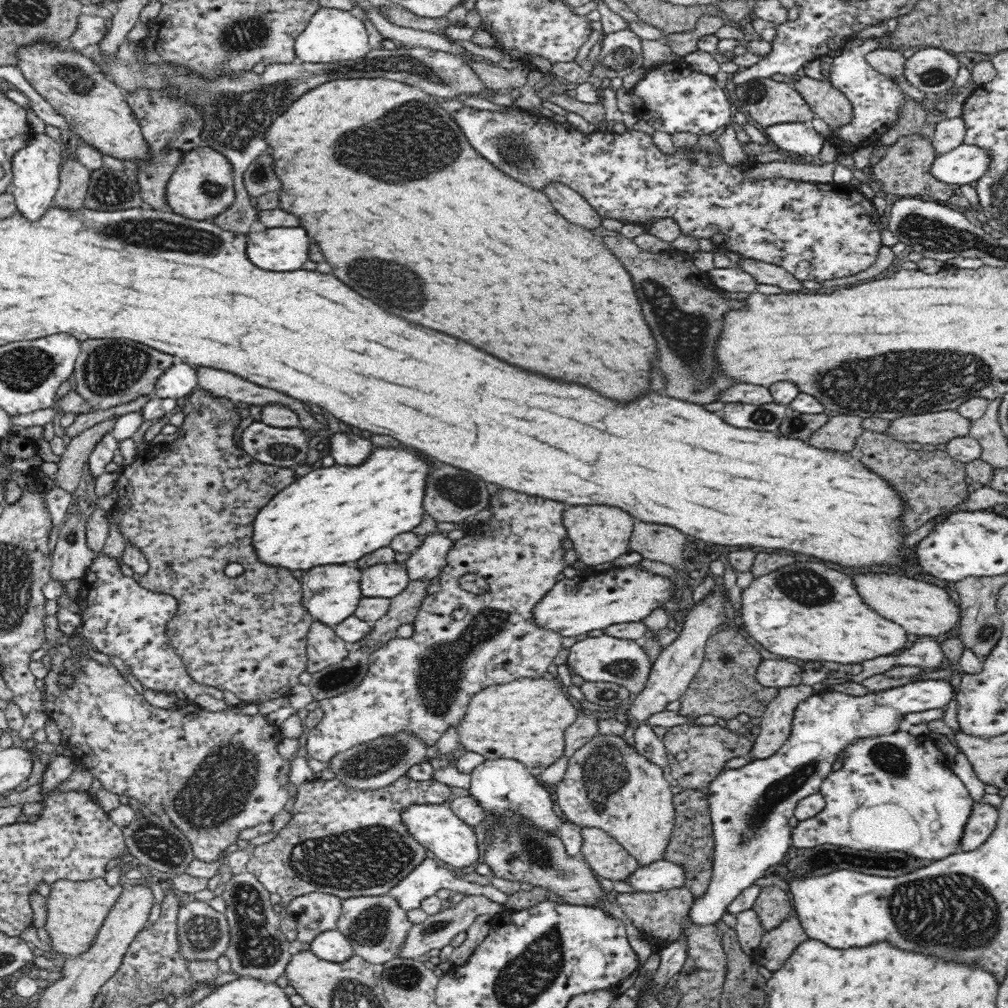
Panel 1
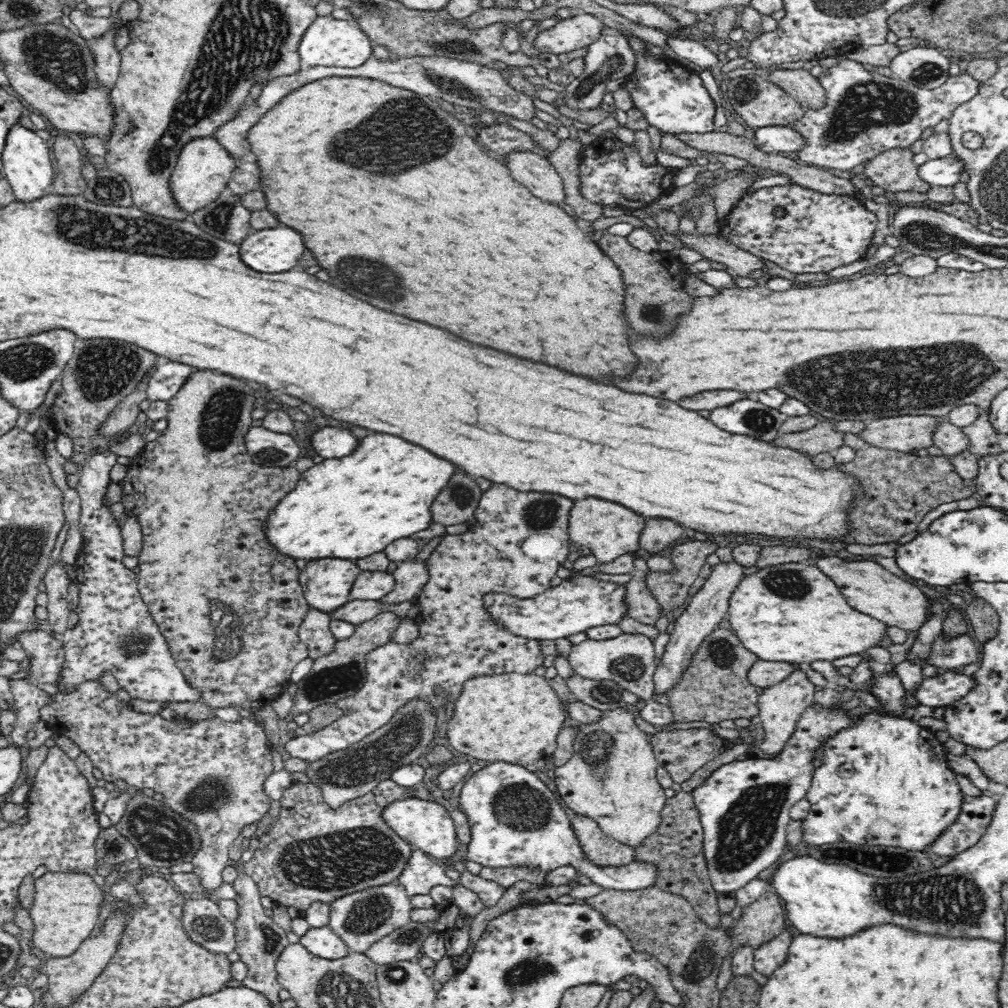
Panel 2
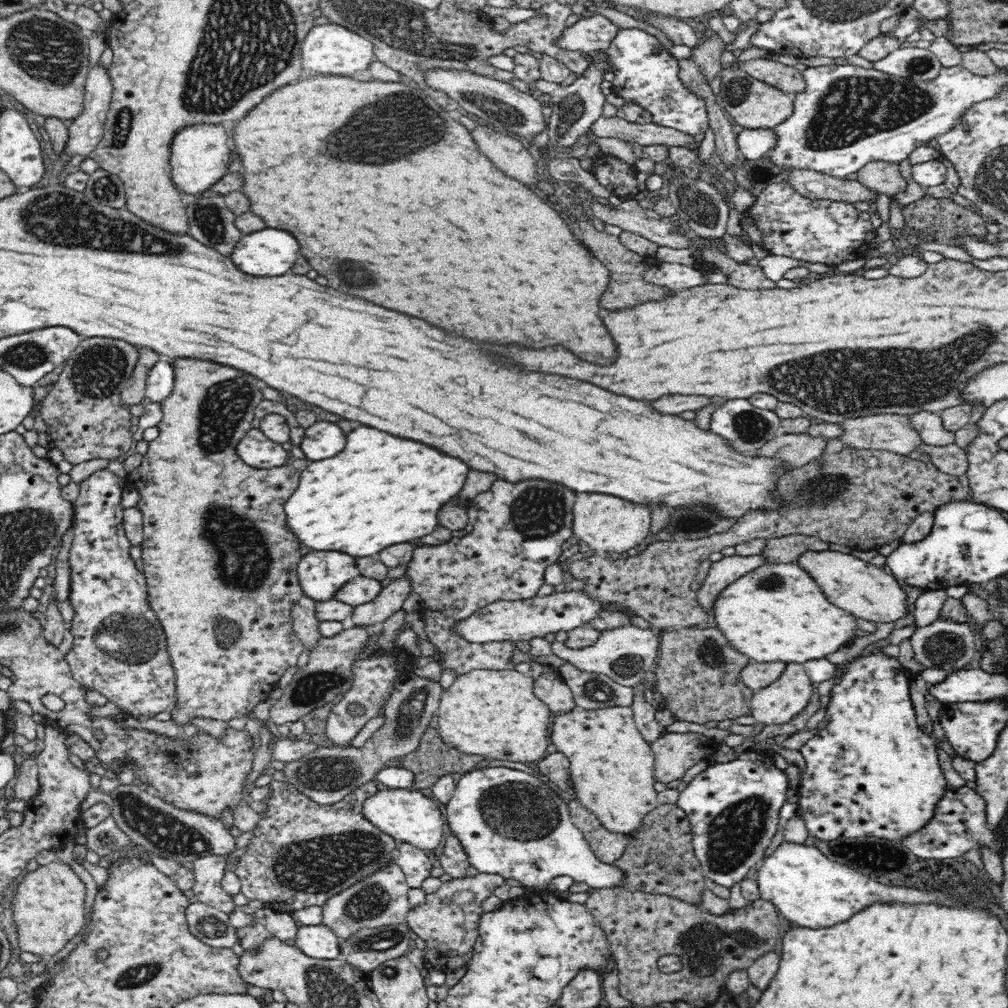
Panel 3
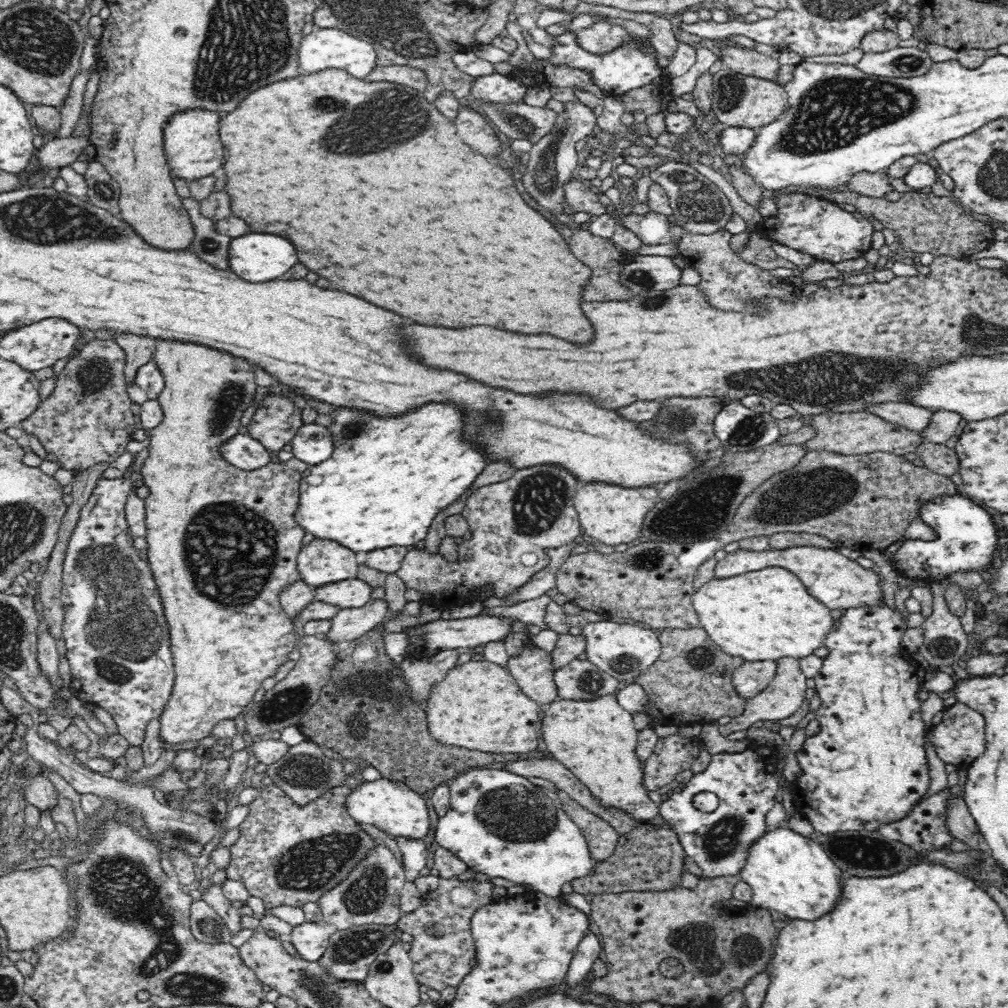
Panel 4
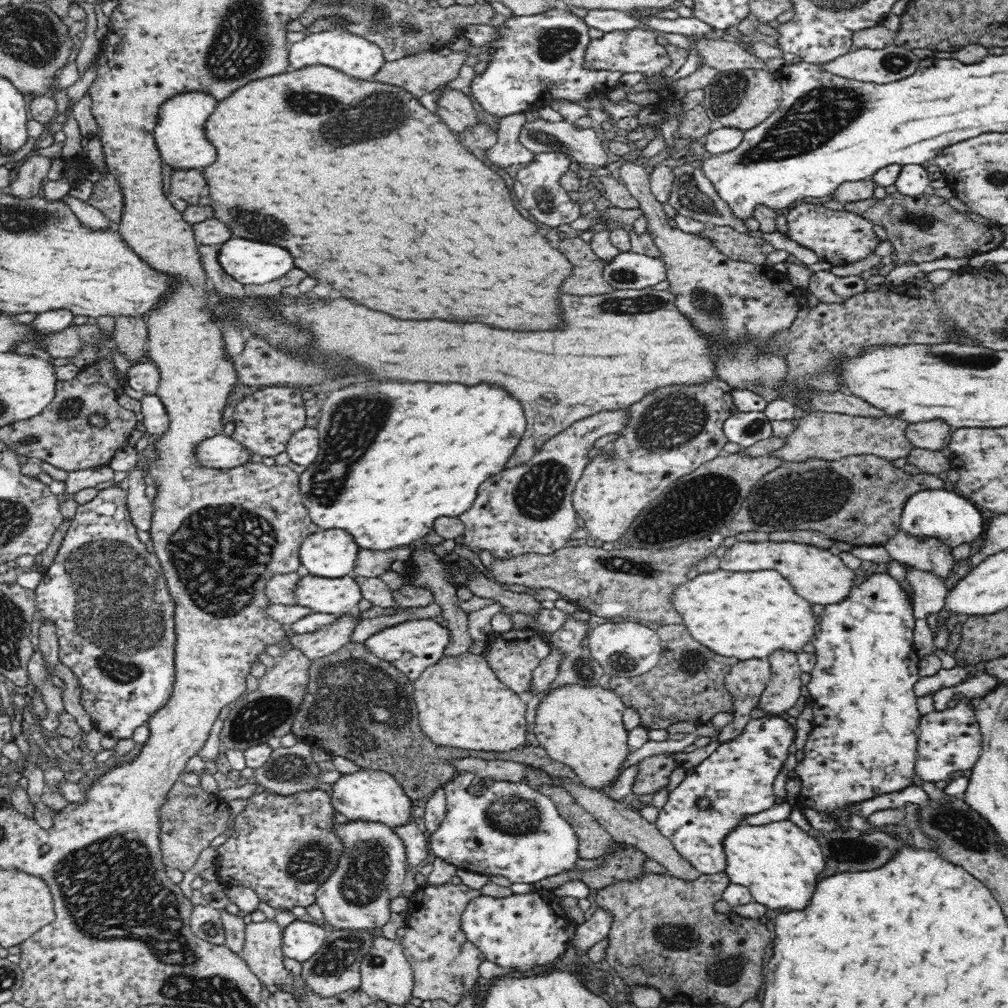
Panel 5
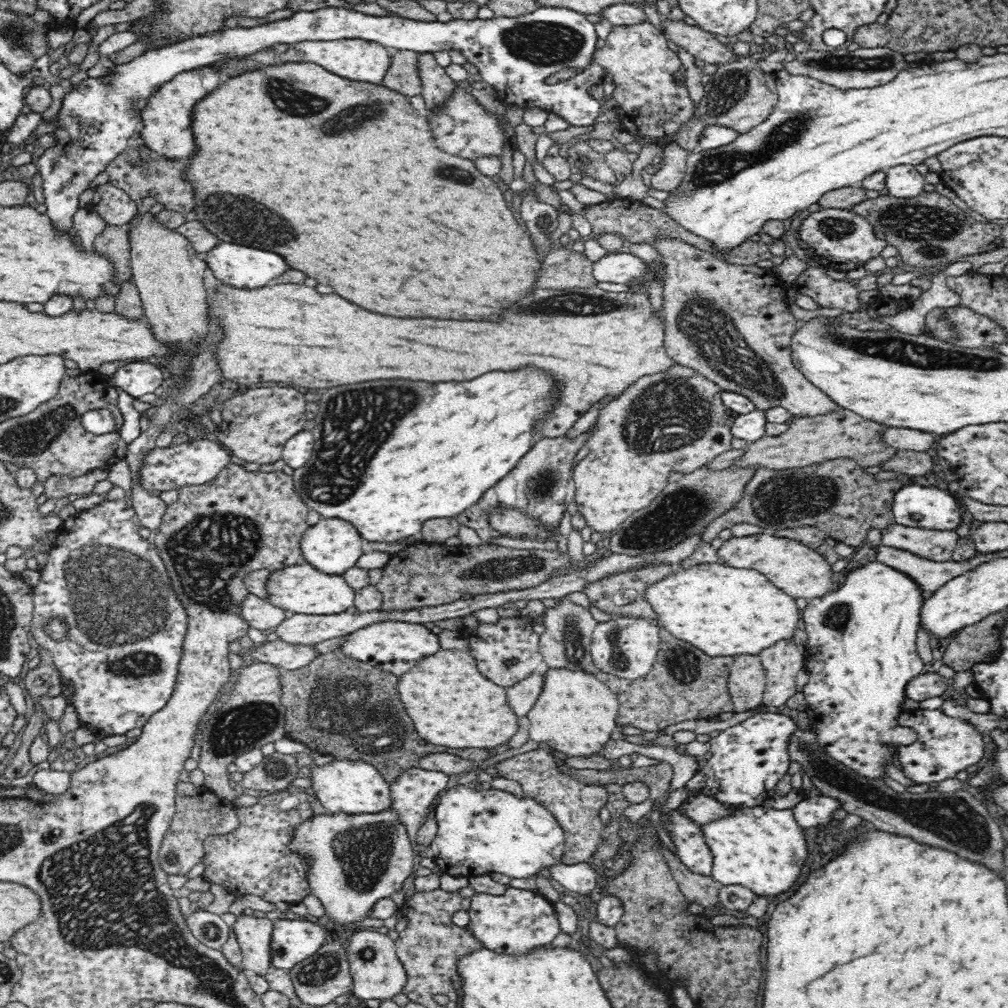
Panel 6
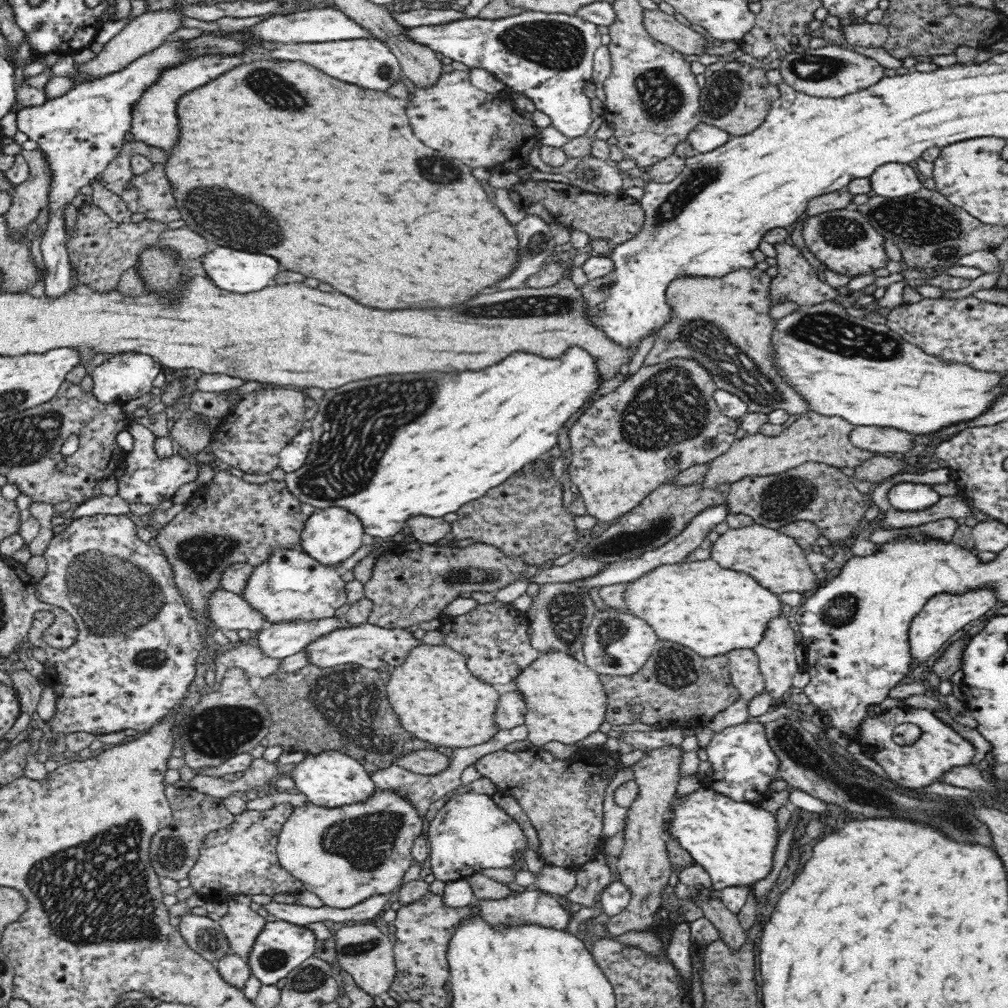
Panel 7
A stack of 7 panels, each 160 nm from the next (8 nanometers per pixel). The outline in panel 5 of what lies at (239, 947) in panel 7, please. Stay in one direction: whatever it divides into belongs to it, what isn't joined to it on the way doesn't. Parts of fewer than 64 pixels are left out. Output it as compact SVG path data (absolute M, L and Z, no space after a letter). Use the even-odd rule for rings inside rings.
M274 919L246 925L242 959L262 985L282 985L283 992L292 994L293 977L284 967L281 948L282 928Z

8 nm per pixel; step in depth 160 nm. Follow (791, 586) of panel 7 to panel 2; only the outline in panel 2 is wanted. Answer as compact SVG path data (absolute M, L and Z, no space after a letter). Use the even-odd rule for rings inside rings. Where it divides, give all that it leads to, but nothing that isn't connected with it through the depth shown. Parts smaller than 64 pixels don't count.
M733 558L726 562L720 561L712 566L710 576L706 578L702 588L690 598L683 613L675 620L674 627L670 629L670 642L668 642L663 658L653 674L655 692L664 694L668 688L672 688L672 684L682 676L682 670L686 670L686 666L690 664L694 650L698 650L710 632L717 629L722 618L726 618L730 594L745 577L745 568L746 566L738 564ZM818 558L816 566L830 576L830 580L840 588L846 602L868 616L879 620L888 626L897 626L902 630L918 630L926 622L928 611L928 599L920 590L920 587L913 582L905 581L901 577L890 573L874 561L844 560L844 558Z

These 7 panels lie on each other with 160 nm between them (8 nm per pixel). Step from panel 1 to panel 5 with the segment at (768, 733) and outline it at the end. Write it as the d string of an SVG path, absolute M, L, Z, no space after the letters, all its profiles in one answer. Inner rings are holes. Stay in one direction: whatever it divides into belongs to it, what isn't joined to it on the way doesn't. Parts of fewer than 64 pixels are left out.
M776 650L767 658L771 668L771 679L761 694L757 713L780 715L792 708L800 698L802 670L794 652Z

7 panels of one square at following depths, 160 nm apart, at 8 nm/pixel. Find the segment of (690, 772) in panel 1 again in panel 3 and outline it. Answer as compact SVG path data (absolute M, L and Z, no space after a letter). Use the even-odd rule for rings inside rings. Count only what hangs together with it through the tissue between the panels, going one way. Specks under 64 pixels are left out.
M664 732L652 744L654 782L668 783L681 779L694 764L708 759L719 743L701 733Z

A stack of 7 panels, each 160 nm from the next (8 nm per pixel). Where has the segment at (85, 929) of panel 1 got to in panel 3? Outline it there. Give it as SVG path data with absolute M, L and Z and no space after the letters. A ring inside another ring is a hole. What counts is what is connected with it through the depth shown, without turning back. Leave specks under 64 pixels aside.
M52 862L29 872L14 888L12 915L16 924L18 952L42 955L60 952L84 926L86 886L66 864Z

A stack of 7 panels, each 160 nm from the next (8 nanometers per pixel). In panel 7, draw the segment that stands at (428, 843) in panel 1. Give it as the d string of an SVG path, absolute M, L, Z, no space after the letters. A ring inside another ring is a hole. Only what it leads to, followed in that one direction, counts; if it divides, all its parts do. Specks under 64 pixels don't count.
M326 750L320 754L306 753L304 759L295 764L287 776L293 780L295 790L301 791L310 803L328 808L338 808L366 800L376 790L374 781L370 779L362 763L336 750Z

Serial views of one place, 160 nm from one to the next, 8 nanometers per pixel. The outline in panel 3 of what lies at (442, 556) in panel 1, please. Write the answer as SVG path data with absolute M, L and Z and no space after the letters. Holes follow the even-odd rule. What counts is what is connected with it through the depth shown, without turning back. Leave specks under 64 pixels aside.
M405 577L390 582L370 602L354 606L350 619L344 624L358 627L380 627L381 624L402 608L406 596L412 592L410 581Z

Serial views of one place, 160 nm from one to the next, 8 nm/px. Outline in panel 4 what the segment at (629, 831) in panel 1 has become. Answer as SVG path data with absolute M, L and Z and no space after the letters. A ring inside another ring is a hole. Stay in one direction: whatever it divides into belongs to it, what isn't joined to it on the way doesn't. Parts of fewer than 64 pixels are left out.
M616 693L596 696L590 700L556 698L546 707L540 725L547 752L572 771L603 805L621 808L638 821L649 821L659 815L659 804L648 797L649 792L642 783L643 764L635 753L639 730L634 727L632 715L617 701Z

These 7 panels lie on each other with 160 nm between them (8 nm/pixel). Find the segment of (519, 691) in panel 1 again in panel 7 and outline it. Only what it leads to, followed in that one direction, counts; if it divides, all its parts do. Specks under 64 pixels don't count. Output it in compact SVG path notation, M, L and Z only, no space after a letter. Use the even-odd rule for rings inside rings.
M421 643L410 648L404 662L400 666L390 668L388 672L386 696L402 728L407 733L412 732L416 738L435 746L463 749L488 742L498 732L492 716L496 712L500 693L493 685L482 682L470 672L462 653L446 645L430 646Z

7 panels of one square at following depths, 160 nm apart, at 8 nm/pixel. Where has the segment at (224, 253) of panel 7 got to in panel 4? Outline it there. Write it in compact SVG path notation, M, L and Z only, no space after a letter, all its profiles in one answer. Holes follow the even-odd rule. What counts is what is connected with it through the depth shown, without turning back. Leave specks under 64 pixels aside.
M246 233L231 239L228 248L229 270L248 282L268 282L288 272L298 260L294 246L276 234Z

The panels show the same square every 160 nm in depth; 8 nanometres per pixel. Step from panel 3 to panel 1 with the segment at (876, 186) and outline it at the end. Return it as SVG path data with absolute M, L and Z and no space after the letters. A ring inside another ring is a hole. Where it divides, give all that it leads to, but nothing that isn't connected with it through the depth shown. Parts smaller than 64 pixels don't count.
M912 134L901 137L895 144L889 146L886 154L880 160L873 161L867 172L871 179L876 180L889 194L946 203L950 196L957 193L957 188L930 175L930 168L935 157L936 154L930 139L923 138L919 134Z

